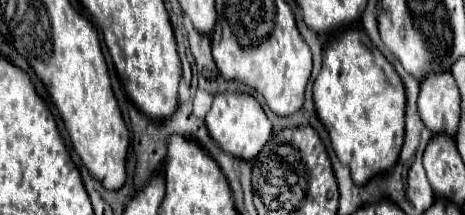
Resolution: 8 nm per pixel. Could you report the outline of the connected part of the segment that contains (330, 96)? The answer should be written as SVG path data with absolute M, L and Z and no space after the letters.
M345 29L327 43L323 69L313 83L313 101L339 161L351 169L357 185L395 167L405 139L405 89L393 65L359 29Z

